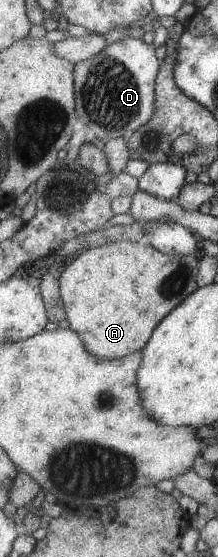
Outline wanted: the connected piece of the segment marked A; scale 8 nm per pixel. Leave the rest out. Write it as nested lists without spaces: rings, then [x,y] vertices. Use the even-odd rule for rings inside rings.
[[[144,241],[108,242],[104,246],[91,247],[58,276],[69,326],[84,339],[88,351],[99,359],[116,360],[141,351],[150,342],[162,319],[199,289],[197,276],[200,267],[201,260],[194,254],[167,255]]]

